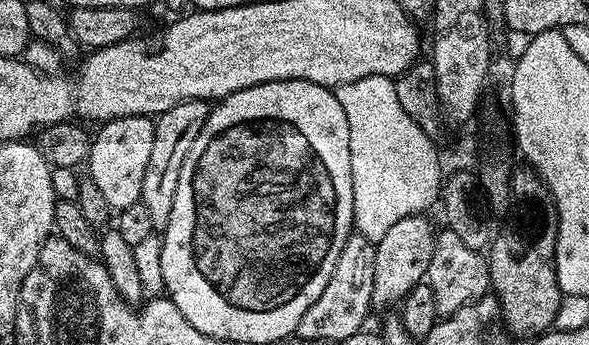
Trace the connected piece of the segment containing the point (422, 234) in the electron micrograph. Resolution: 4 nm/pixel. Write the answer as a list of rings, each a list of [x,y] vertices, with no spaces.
[[[424,214],[403,217],[396,225],[391,225],[387,229],[387,234],[375,244],[375,281],[373,282],[373,307],[389,307],[400,304],[402,299],[415,289],[415,285],[422,282],[429,274],[431,265],[431,253],[435,253],[435,241],[437,240],[437,231],[433,223]]]

